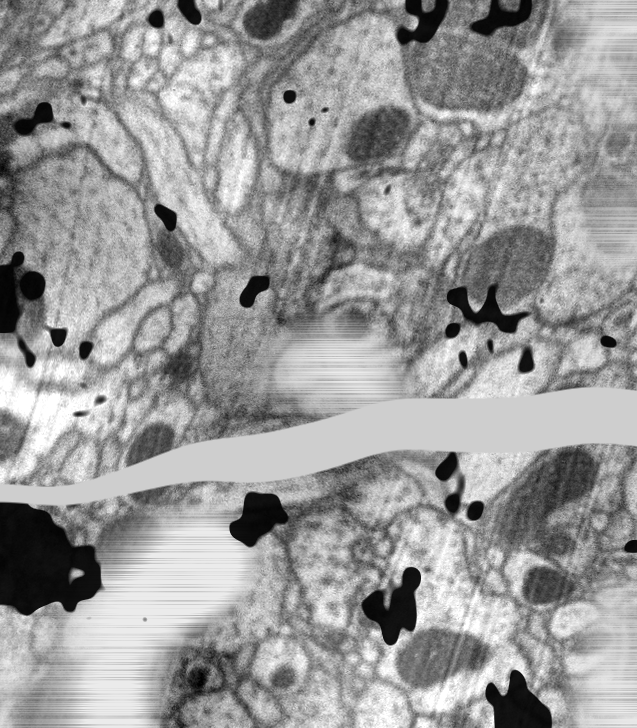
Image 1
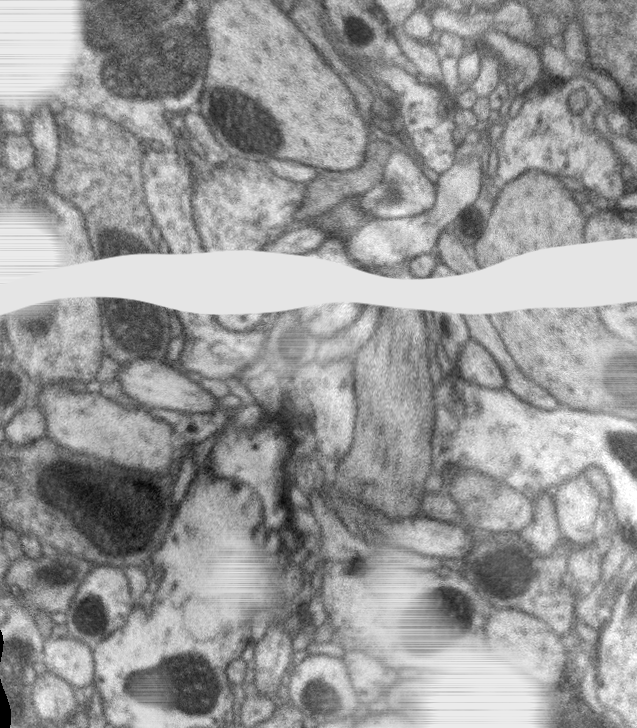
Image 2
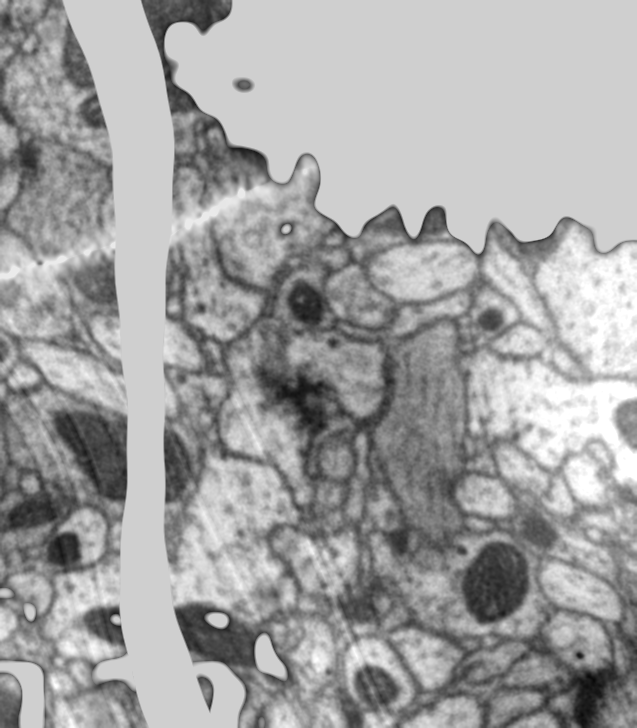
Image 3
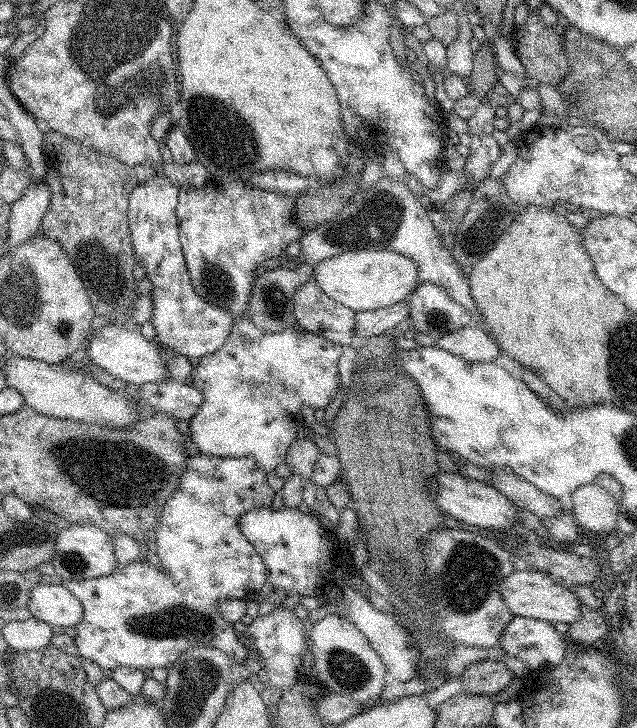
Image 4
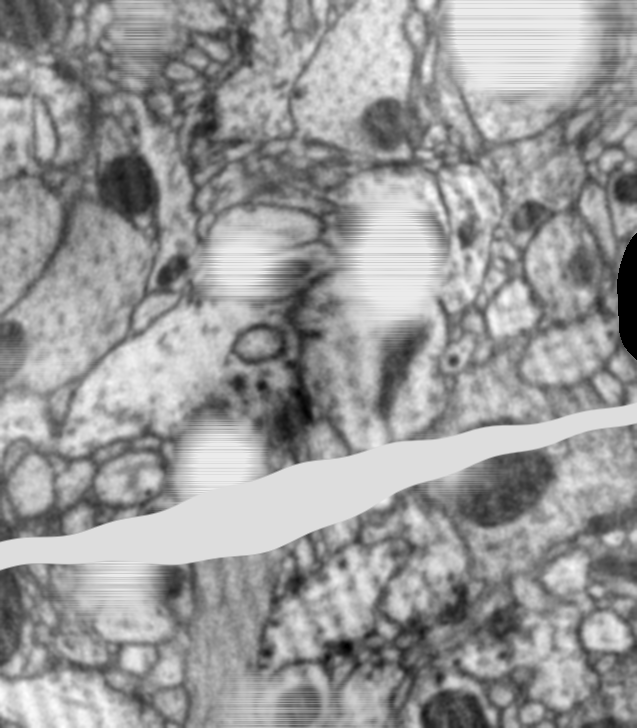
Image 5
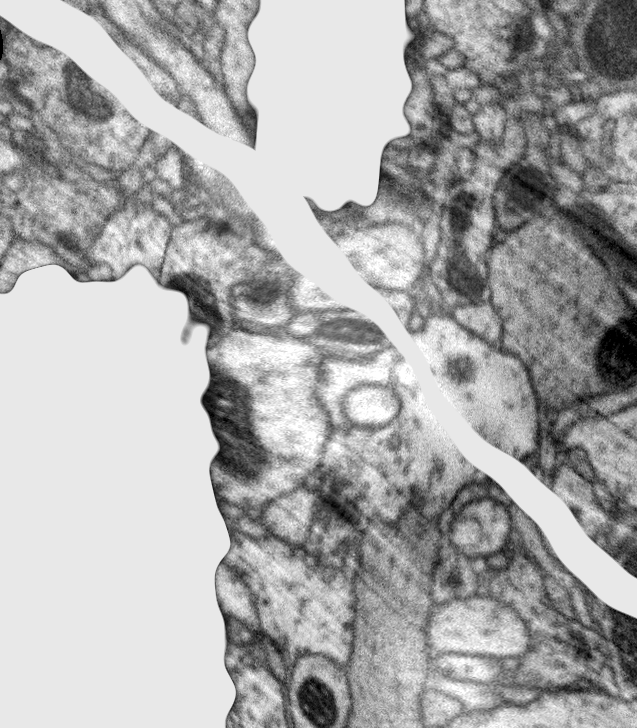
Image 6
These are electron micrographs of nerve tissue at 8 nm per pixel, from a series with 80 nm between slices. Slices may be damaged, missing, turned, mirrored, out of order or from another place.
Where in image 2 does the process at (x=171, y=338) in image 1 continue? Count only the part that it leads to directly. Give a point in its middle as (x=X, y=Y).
(x=450, y=325)

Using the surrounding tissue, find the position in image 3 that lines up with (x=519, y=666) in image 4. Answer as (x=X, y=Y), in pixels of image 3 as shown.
(x=568, y=661)

